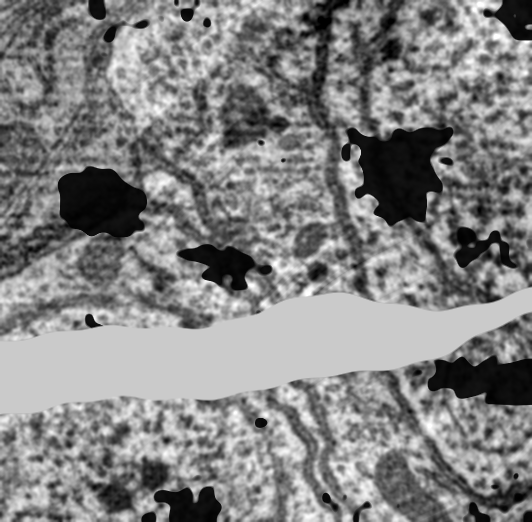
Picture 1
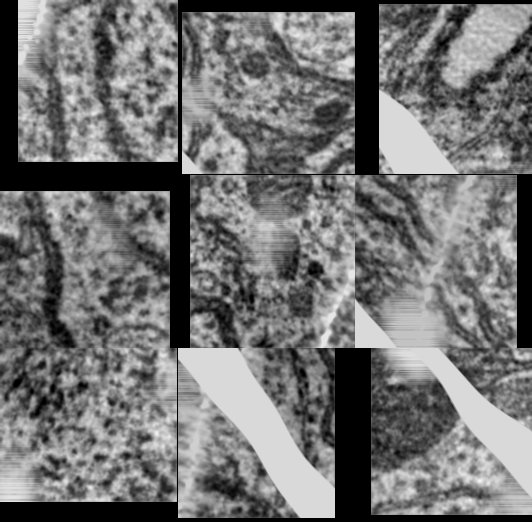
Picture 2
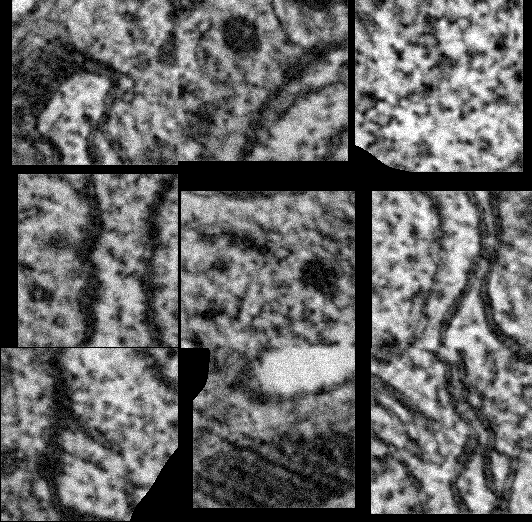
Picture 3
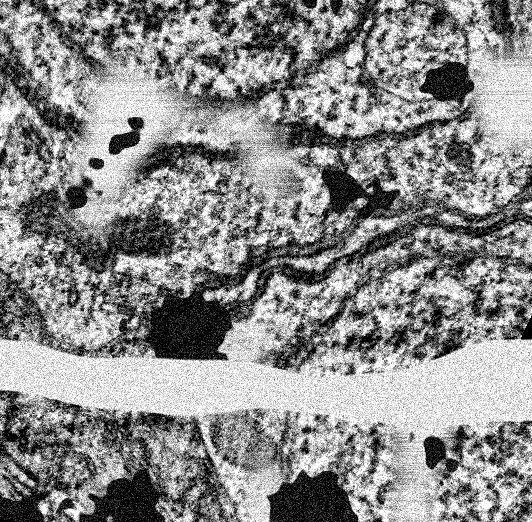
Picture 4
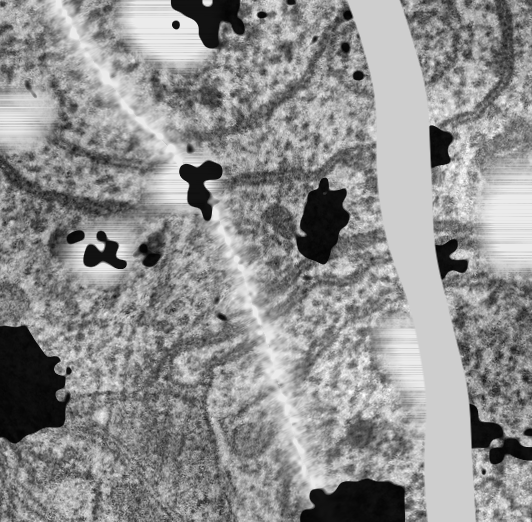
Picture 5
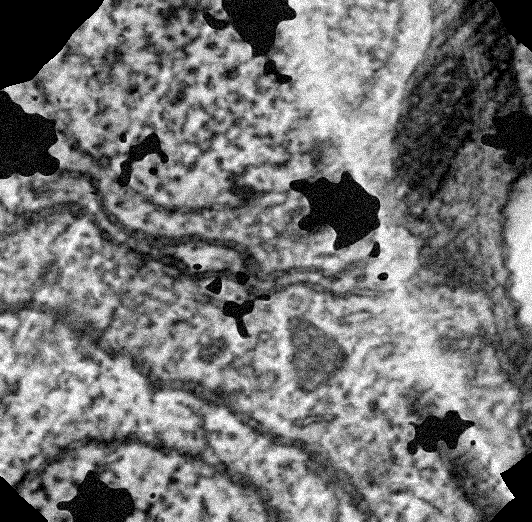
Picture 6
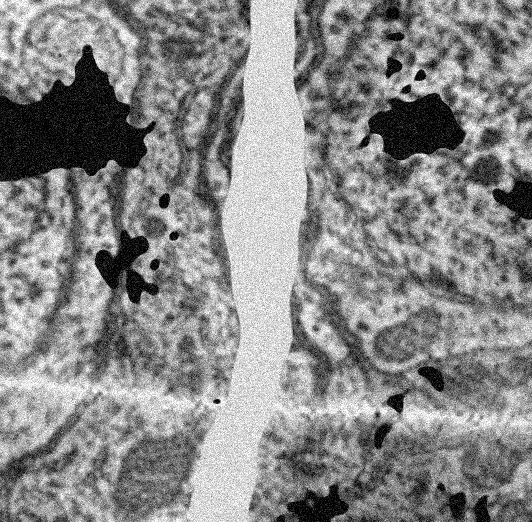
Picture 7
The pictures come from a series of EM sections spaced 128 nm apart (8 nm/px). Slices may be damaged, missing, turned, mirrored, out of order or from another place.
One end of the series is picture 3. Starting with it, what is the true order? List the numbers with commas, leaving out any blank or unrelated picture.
3, 6, 2, 7, 4, 1, 5

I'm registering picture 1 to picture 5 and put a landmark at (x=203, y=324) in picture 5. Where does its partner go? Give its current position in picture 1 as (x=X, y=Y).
(x=206, y=197)

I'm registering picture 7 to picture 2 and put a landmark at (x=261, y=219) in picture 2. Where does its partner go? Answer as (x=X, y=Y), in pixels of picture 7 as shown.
(x=192, y=459)

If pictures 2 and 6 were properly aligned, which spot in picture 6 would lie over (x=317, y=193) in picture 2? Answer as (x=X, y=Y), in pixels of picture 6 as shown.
(x=421, y=456)

